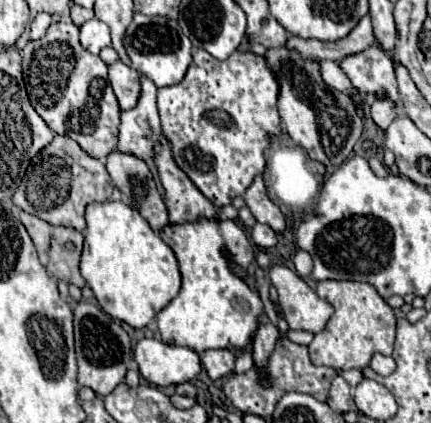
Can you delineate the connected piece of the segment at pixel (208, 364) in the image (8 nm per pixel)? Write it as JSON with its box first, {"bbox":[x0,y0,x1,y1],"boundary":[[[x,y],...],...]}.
{"bbox":[202,349,236,379],"boundary":[[[232,349],[206,351],[202,355],[202,367],[208,371],[210,379],[220,379],[234,371],[234,359],[236,359],[236,353]]]}

